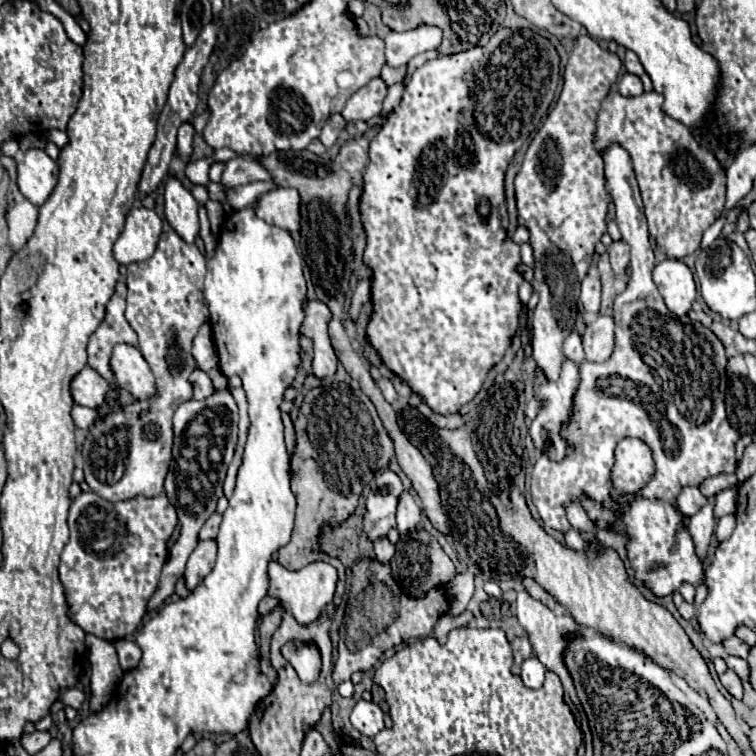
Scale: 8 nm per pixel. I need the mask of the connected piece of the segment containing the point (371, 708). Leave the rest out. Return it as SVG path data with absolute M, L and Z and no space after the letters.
M359 700L351 712L351 724L365 736L373 738L377 732L385 728L383 710L375 702Z

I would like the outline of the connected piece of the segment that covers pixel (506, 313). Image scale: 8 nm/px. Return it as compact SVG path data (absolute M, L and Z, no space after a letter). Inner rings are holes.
M501 28L491 36L485 46L477 46L459 54L441 56L437 60L425 62L421 68L415 70L411 82L405 86L401 104L387 116L385 124L381 126L379 134L371 140L369 146L369 166L365 172L365 186L361 196L361 218L367 232L367 248L365 248L365 262L373 268L371 280L371 298L373 298L373 320L367 326L369 342L377 348L383 358L383 364L409 382L413 392L425 398L429 408L437 414L455 414L459 408L475 398L481 390L481 384L487 372L503 358L505 350L511 344L519 327L519 318L523 304L519 302L517 288L523 282L523 276L515 272L515 266L521 264L519 246L515 242L505 240L507 232L507 206L505 206L505 192L503 192L503 176L505 168L511 162L513 154L527 142L531 132L535 130L535 118L545 116L555 90L559 84L559 54L555 46L533 30L519 30L511 32L509 28Z

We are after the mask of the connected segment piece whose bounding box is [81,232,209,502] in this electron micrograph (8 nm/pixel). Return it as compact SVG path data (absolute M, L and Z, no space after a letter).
M163 232L155 254L145 262L133 262L127 266L127 322L137 332L139 342L137 348L141 350L145 362L149 364L151 372L155 374L155 388L157 392L145 400L133 400L103 420L97 420L93 428L87 432L81 456L83 456L83 470L85 482L109 502L119 502L135 496L159 496L163 492L163 480L171 464L171 448L173 448L173 414L175 410L193 398L193 384L189 376L197 370L197 362L191 354L193 338L197 330L207 320L207 308L203 304L203 278L205 278L205 256L197 250L195 244L187 246L175 232Z

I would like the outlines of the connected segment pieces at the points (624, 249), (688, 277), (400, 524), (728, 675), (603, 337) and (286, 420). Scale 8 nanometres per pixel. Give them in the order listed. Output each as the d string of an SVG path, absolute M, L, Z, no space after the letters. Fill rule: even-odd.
M617 240L609 246L609 258L611 258L611 266L615 272L625 274L627 266L629 266L629 246L623 240Z
M663 260L653 270L653 280L675 316L685 316L695 300L695 280L689 266L681 260Z
M403 490L399 496L399 506L397 506L397 528L401 534L415 530L421 520L421 506L417 504L417 498L409 492Z
M727 670L725 674L719 674L719 680L721 680L721 684L729 690L729 694L733 694L735 698L741 698L741 696L743 696L741 678L739 678L733 670Z
M597 316L597 320L587 324L583 334L583 348L589 362L605 362L613 354L613 328L615 326L611 316Z
M283 414L283 424L285 424L285 444L287 444L287 450L293 452L293 448L295 448L295 430L293 430L293 422L291 422L289 414Z

